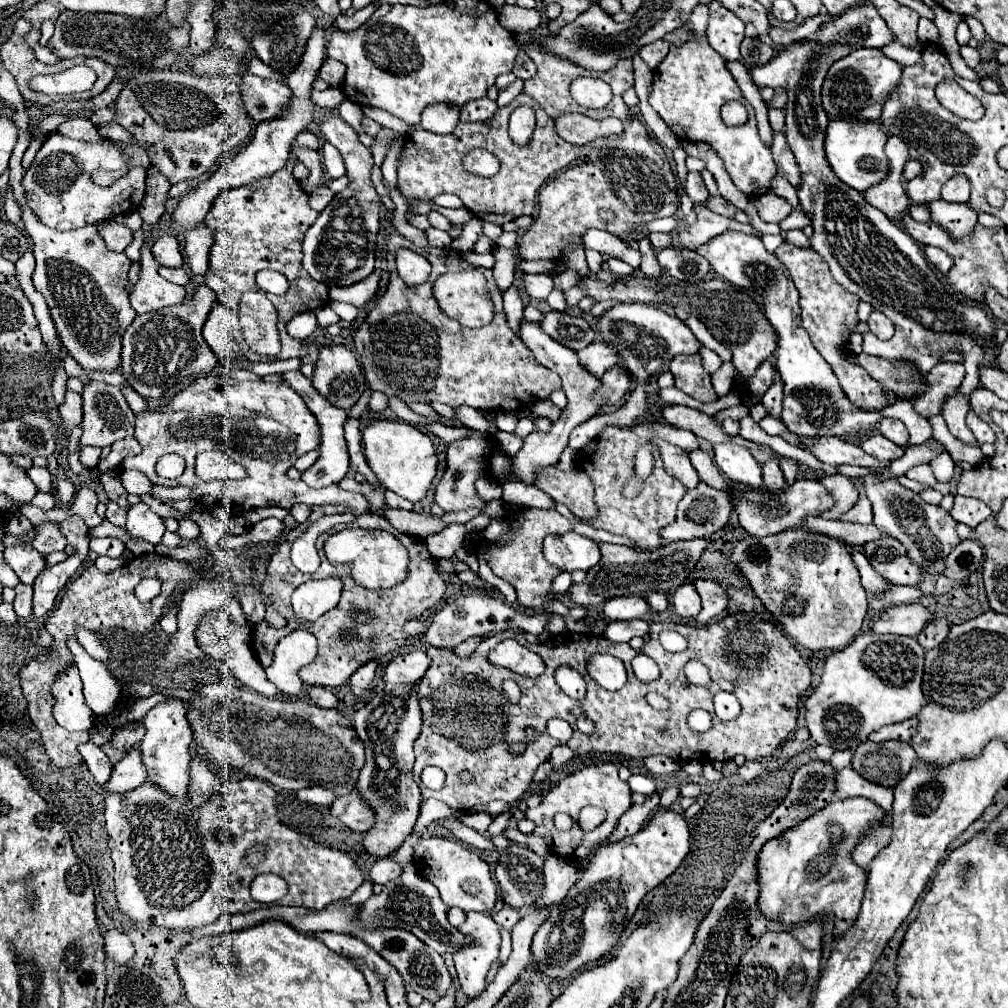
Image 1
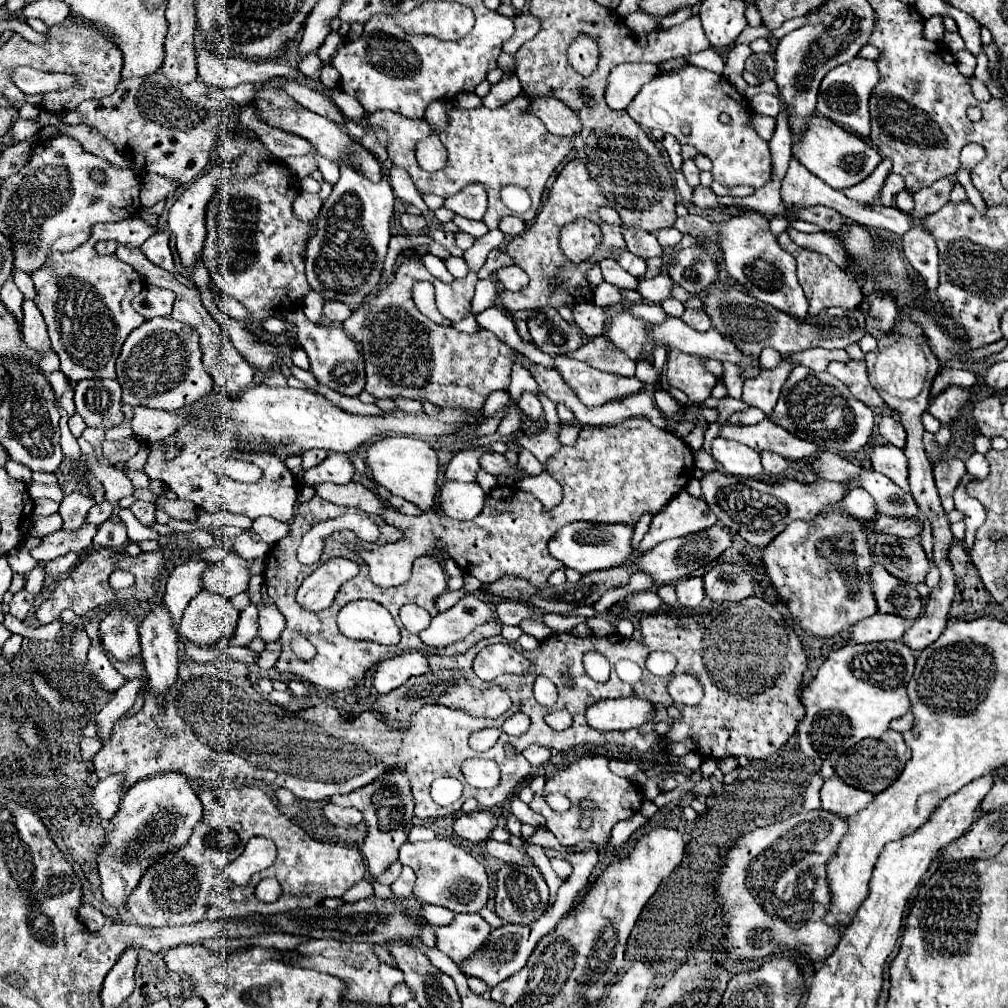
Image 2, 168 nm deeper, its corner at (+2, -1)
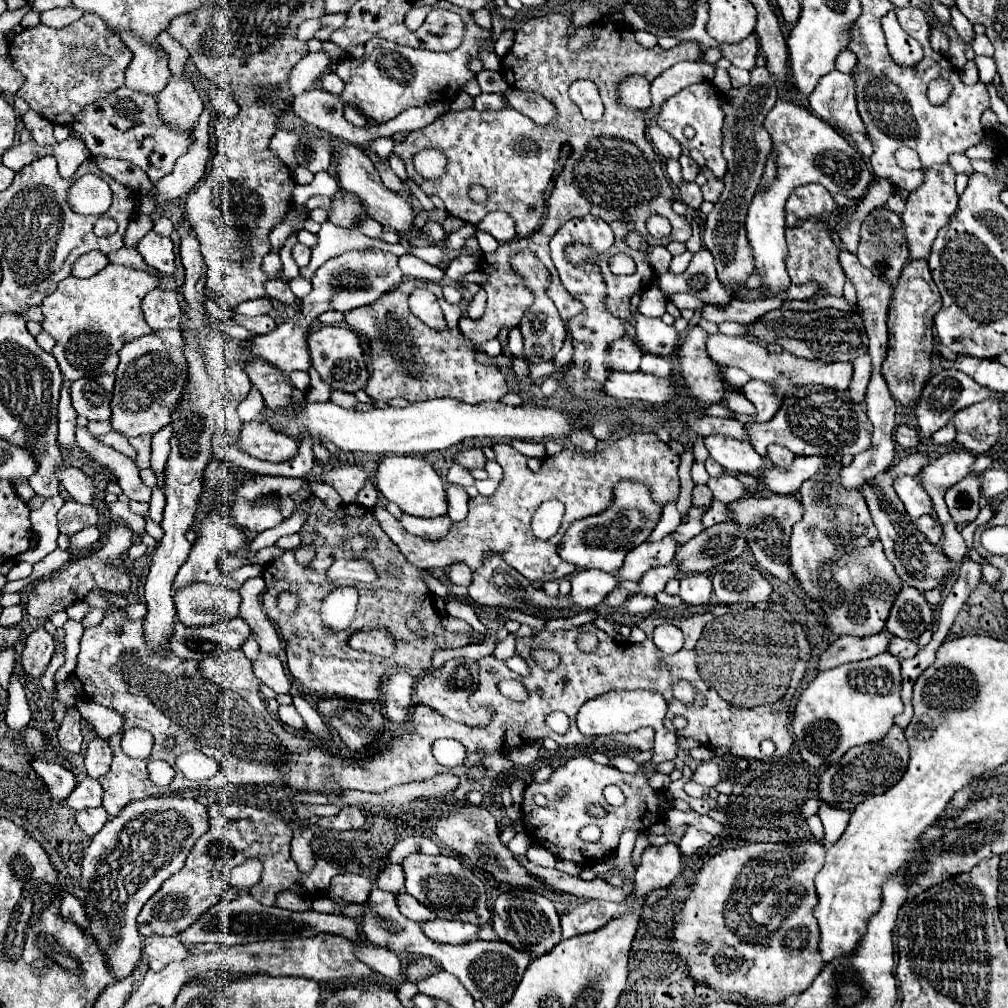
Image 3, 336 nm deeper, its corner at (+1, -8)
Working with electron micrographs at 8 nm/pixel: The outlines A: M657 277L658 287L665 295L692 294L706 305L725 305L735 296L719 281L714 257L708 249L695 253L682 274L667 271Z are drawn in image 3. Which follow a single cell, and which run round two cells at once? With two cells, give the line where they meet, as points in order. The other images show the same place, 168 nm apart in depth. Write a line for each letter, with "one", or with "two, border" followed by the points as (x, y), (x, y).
A: one

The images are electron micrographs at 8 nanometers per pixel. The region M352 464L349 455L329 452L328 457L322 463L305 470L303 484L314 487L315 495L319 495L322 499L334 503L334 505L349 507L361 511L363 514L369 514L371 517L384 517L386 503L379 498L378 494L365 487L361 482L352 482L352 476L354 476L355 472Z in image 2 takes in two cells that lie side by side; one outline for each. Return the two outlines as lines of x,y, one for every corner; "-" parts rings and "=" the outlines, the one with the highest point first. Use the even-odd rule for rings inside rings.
329,452
328,457
322,463
305,470
303,484
311,487
324,482
347,485
347,483
352,482
352,476
355,472
352,464
349,455
=
324,482
315,485
314,489
315,495
334,505
349,507
363,514
369,514
371,517
384,517
386,503
361,482
350,482
347,485

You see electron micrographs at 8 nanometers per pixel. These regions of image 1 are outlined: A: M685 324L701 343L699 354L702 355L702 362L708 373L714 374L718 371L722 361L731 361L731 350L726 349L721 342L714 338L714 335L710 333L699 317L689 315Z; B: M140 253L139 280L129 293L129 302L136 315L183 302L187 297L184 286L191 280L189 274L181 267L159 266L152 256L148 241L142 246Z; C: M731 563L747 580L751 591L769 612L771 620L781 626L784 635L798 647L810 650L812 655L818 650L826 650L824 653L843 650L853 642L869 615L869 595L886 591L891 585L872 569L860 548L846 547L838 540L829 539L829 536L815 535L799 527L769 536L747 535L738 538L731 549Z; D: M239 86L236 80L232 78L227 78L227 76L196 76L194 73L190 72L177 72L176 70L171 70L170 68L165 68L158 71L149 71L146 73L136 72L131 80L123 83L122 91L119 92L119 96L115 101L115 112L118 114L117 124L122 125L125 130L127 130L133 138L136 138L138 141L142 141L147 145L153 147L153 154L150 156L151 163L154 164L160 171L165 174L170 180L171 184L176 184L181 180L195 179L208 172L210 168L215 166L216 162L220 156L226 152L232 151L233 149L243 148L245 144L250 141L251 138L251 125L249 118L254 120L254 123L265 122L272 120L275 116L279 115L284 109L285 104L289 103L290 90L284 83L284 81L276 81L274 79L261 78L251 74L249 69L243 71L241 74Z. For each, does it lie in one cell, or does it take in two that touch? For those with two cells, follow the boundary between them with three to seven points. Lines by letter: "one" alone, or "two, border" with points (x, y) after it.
A: two, border (701, 345), (705, 345), (722, 360)
B: two, border (159, 266), (157, 271), (163, 277), (183, 286)
C: two, border (852, 548), (849, 551), (849, 556), (858, 572), (861, 585), (869, 594)
D: two, border (239, 86), (242, 105), (249, 117)

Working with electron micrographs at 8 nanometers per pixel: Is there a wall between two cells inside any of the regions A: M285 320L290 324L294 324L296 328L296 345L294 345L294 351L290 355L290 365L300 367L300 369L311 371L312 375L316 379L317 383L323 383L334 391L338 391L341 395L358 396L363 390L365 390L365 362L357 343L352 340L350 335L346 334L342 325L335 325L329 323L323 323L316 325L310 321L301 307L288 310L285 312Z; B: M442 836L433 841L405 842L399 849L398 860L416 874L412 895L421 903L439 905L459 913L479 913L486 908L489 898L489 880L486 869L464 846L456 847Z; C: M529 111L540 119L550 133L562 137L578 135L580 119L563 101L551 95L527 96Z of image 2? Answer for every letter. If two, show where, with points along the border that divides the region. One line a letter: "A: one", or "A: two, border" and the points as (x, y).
A: two, border (296, 345), (298, 344), (307, 356), (309, 370)
B: one
C: one

